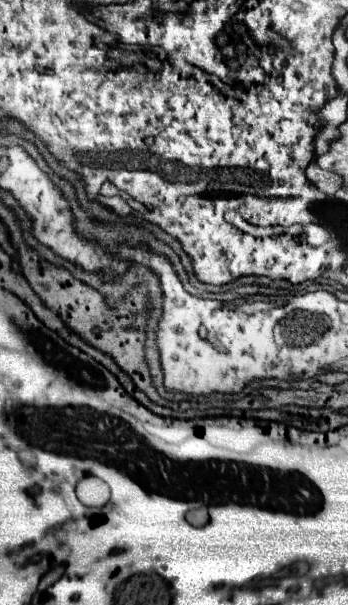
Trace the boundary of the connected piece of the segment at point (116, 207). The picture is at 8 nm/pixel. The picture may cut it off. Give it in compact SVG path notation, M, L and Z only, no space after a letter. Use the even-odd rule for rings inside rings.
M103 198L103 200L99 200L99 204L103 204L105 208L111 208L119 216L127 216L131 212L131 208L121 198Z

